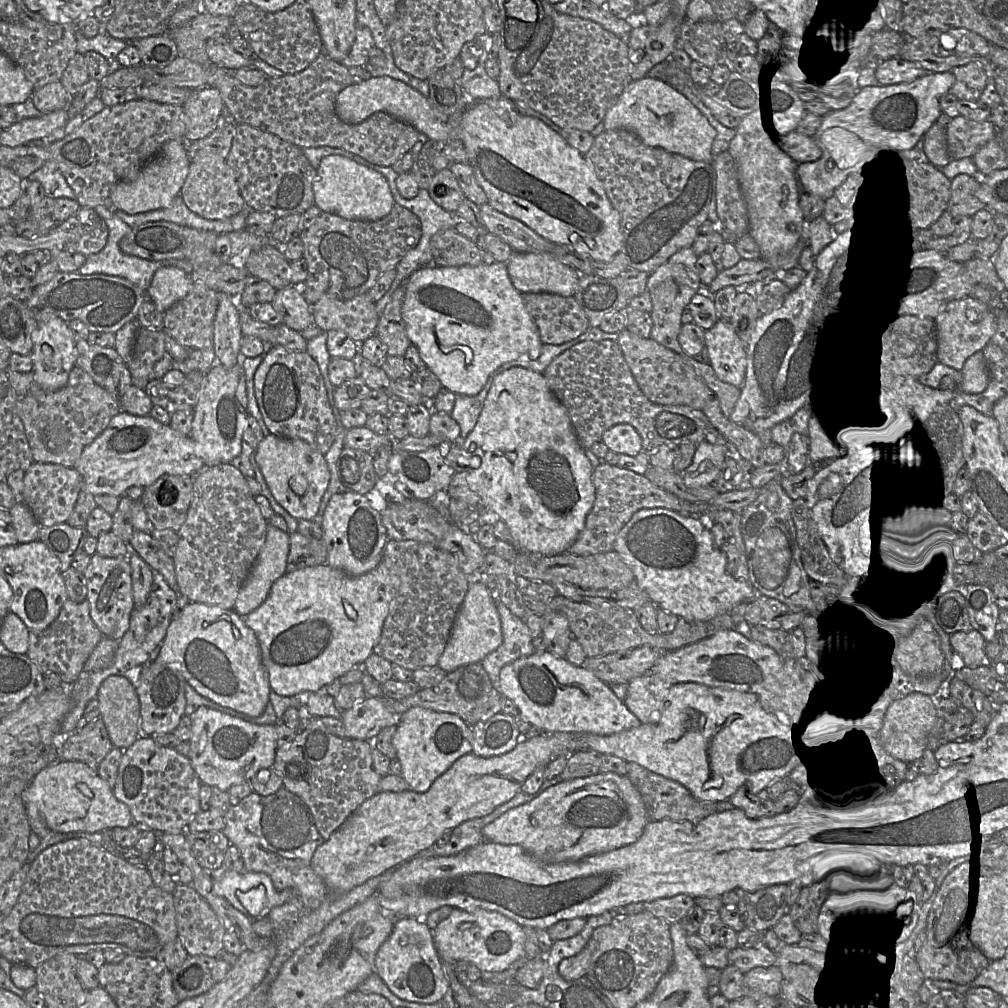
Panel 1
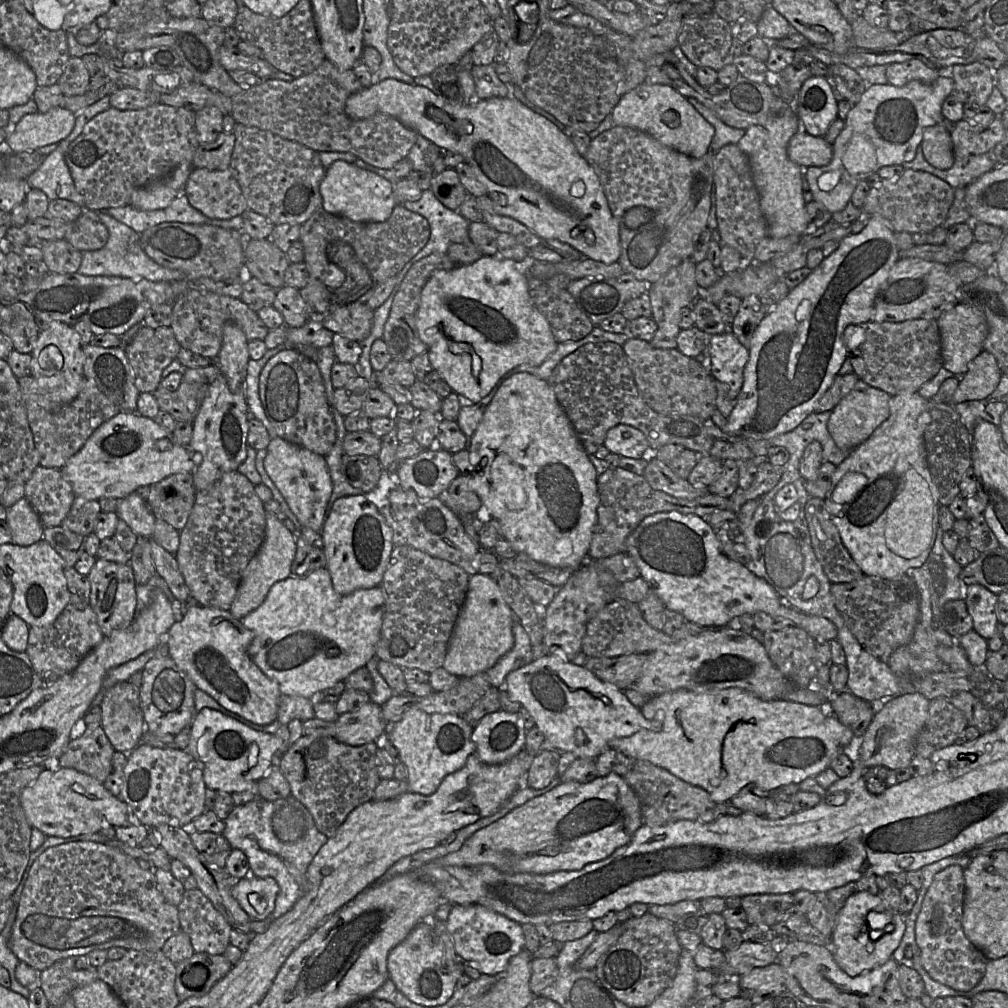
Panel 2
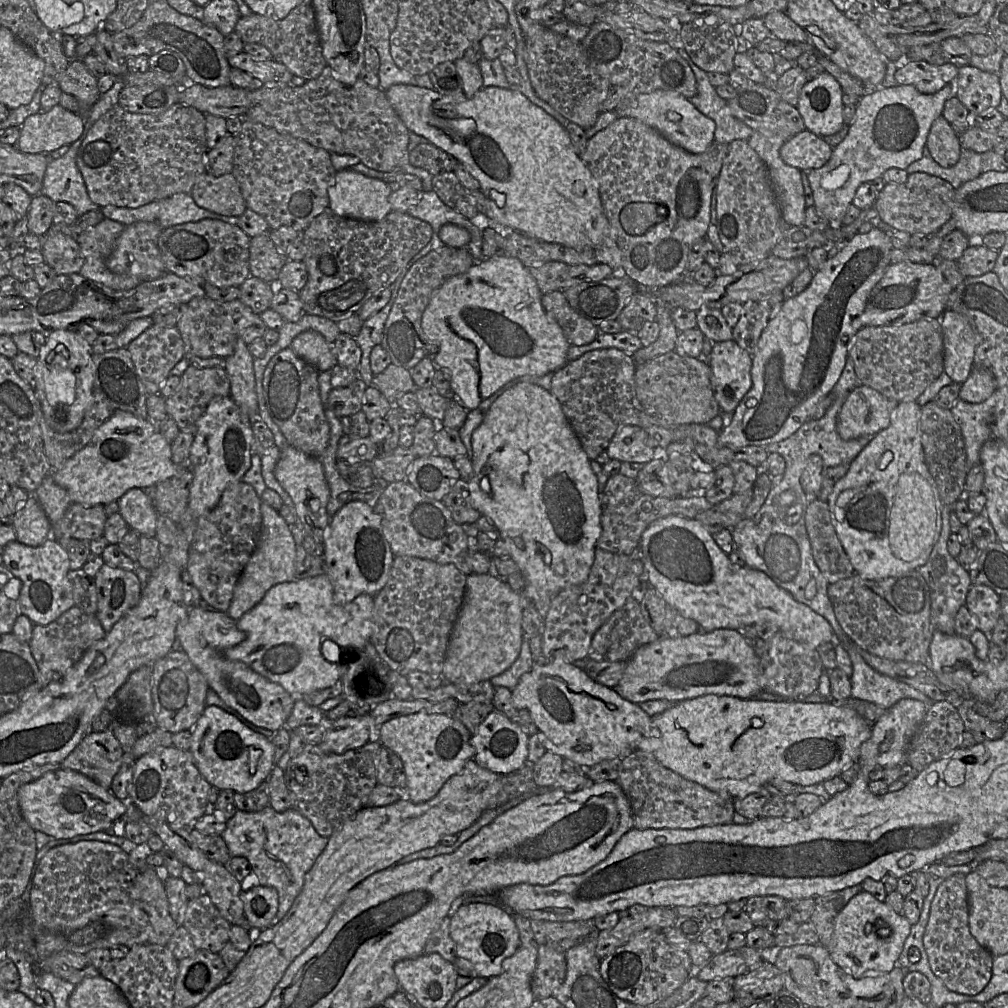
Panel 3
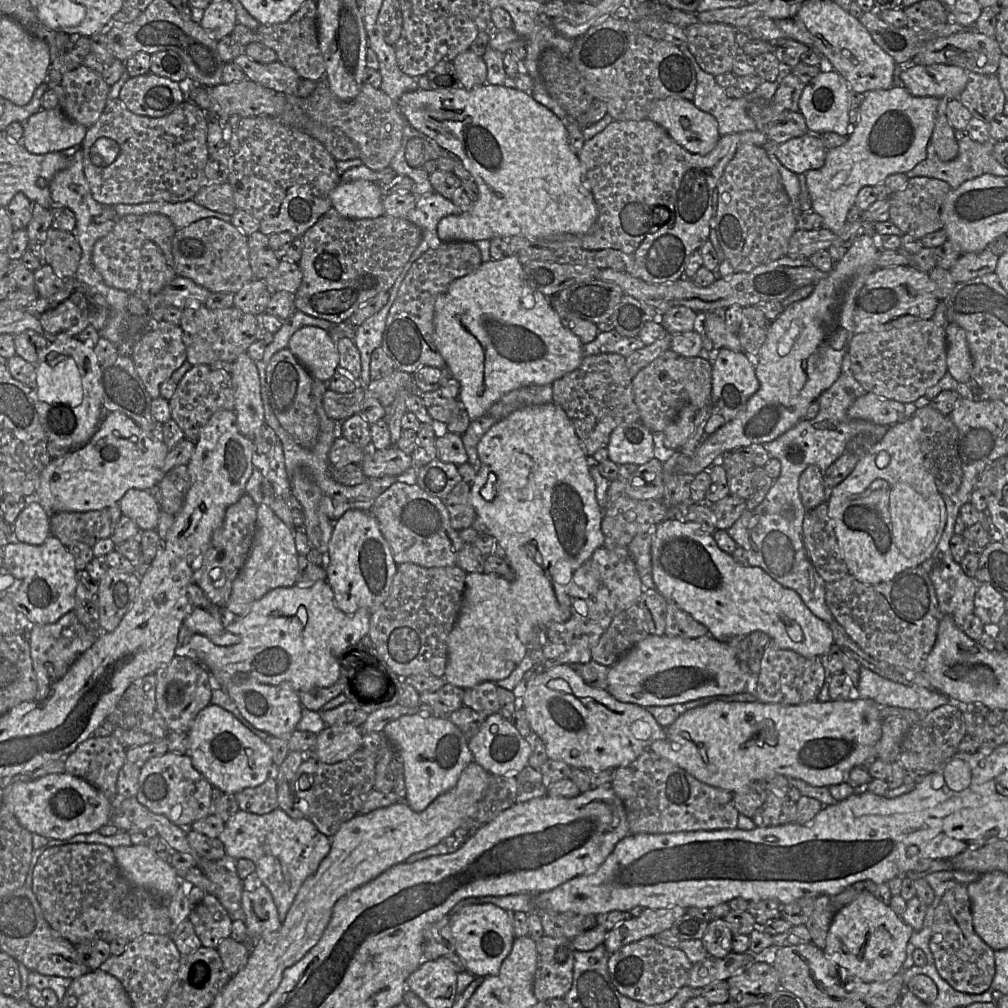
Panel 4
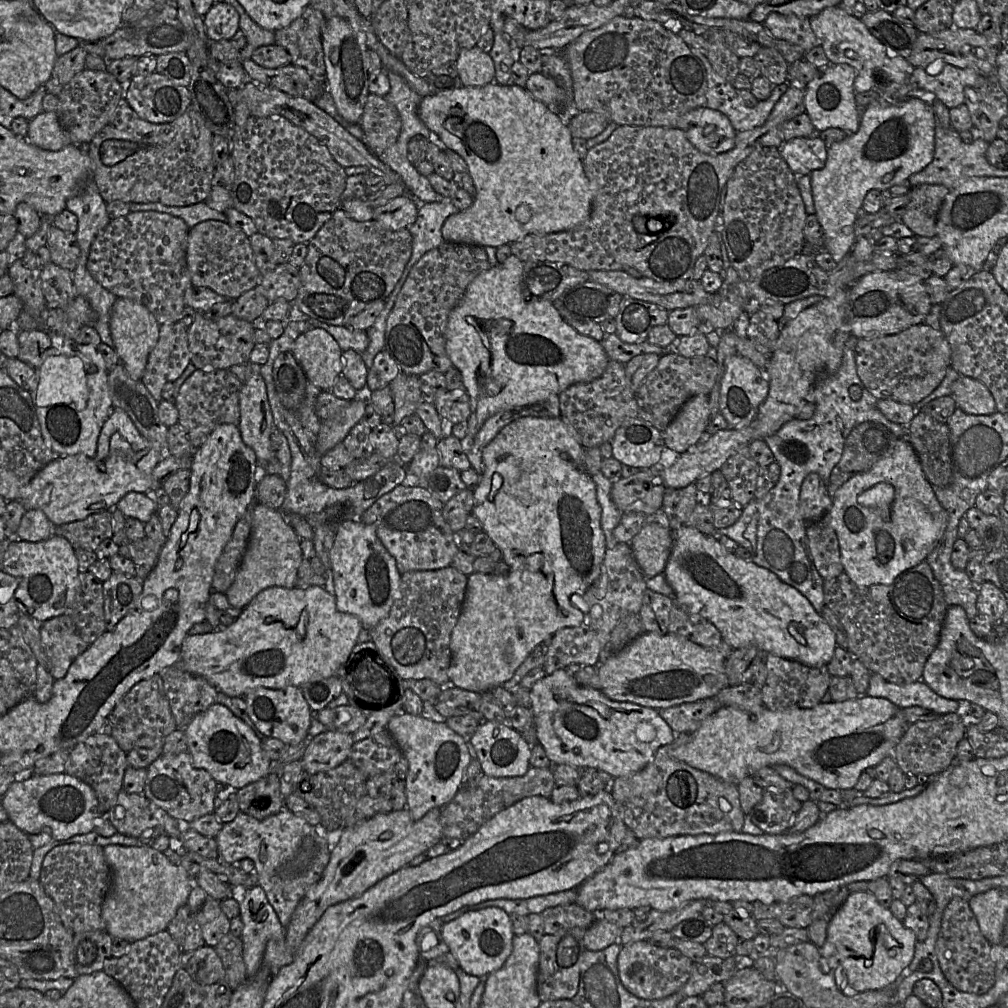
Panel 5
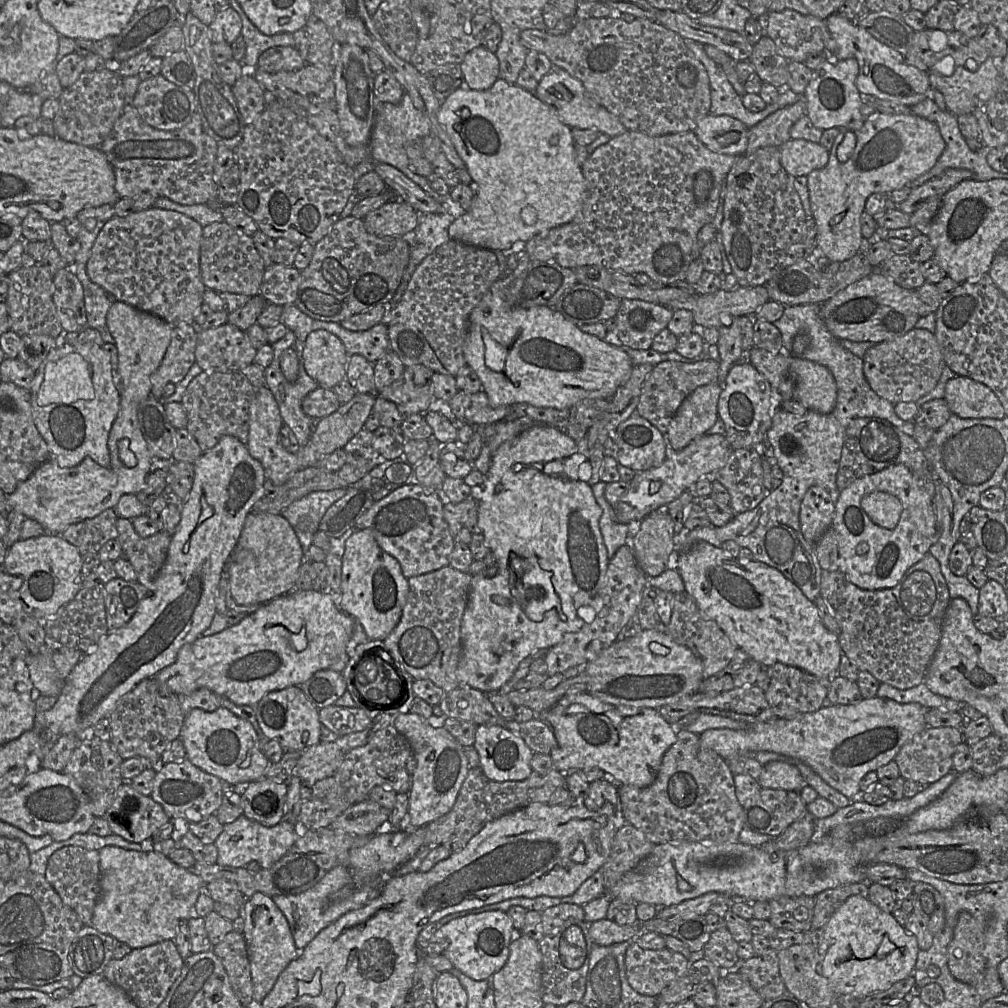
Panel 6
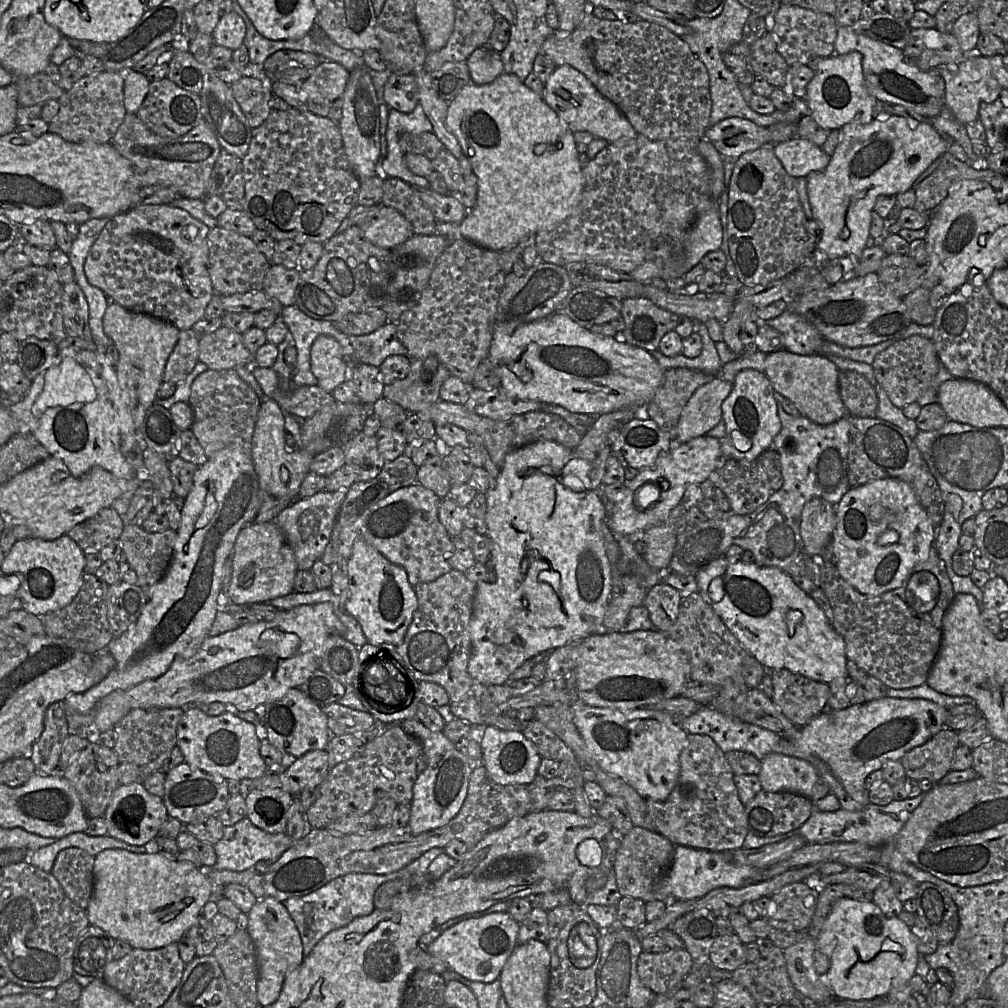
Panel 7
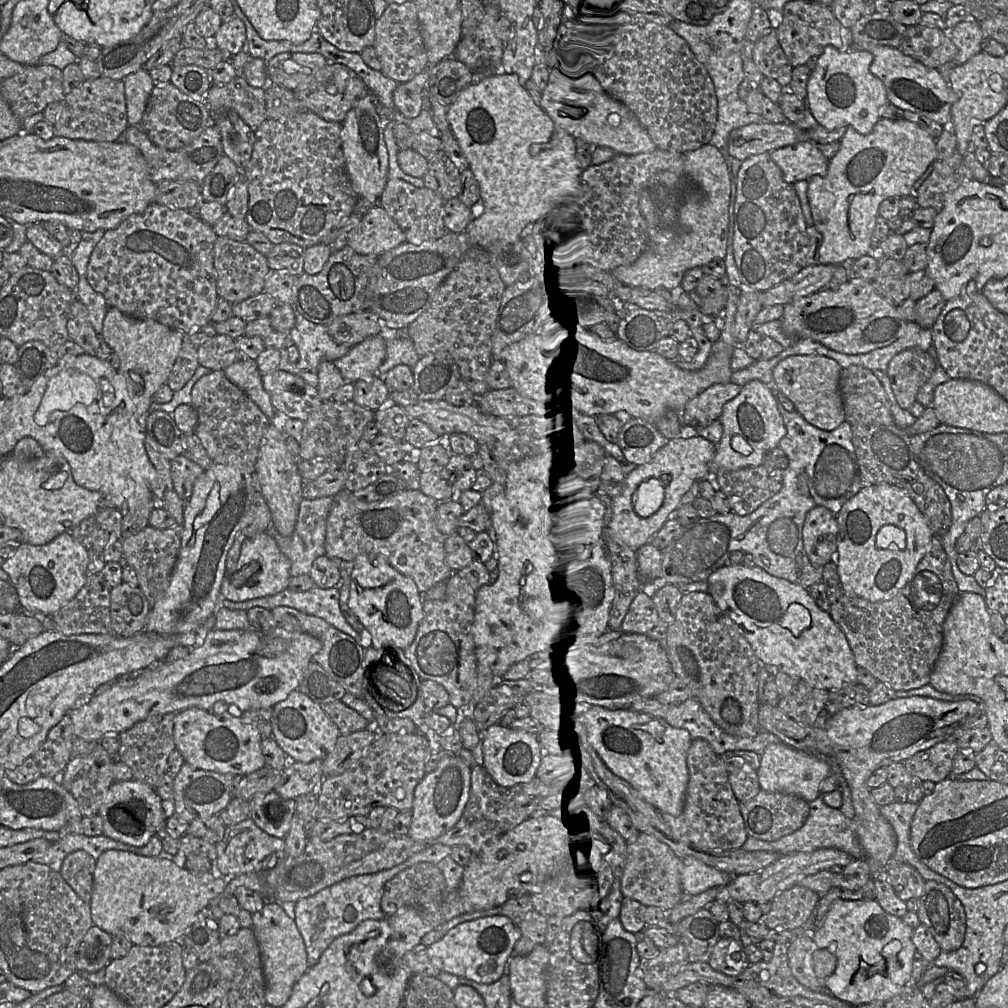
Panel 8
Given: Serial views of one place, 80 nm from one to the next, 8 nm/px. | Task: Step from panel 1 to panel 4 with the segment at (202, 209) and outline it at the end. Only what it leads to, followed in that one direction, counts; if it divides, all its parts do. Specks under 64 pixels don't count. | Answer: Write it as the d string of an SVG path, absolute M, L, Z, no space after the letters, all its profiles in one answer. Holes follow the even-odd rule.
M206 182L192 200L212 211L230 216L237 210L232 187L229 182L219 184Z

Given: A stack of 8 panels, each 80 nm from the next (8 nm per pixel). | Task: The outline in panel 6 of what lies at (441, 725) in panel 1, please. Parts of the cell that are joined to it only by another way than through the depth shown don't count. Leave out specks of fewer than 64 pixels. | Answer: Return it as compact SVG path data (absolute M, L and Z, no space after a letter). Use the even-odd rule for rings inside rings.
M412 713L396 715L392 725L407 739L416 760L416 768L411 774L408 812L404 827L418 829L451 810L470 767L464 748L444 727L434 728Z

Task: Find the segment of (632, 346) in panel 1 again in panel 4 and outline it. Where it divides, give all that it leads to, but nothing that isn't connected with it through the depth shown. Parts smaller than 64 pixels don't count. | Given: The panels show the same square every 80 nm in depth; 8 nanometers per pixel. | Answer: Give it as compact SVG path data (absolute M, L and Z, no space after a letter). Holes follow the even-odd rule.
M668 349L632 378L632 389L641 422L653 433L662 433L685 405L701 409L712 404L712 363Z

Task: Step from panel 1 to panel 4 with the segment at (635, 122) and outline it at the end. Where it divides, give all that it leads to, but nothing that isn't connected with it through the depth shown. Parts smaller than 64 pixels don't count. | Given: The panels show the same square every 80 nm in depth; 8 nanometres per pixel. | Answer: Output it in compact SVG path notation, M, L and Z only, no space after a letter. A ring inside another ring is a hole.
M682 98L658 100L648 120L663 127L675 142L693 154L707 155L721 137L715 117Z

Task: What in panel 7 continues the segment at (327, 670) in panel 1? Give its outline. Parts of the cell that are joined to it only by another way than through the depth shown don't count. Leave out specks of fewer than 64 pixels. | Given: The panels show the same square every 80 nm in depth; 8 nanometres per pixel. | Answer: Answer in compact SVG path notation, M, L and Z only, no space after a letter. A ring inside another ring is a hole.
M324 602L280 610L270 621L260 620L257 623L240 625L234 630L216 636L207 636L191 658L175 658L169 669L161 676L145 680L125 690L111 692L89 713L70 714L69 732L85 738L87 735L98 735L100 732L113 729L129 711L136 708L186 708L194 704L213 702L233 705L242 712L262 708L283 698L288 690L298 688L319 668L323 645L333 634L343 636L344 625L335 615L332 604Z

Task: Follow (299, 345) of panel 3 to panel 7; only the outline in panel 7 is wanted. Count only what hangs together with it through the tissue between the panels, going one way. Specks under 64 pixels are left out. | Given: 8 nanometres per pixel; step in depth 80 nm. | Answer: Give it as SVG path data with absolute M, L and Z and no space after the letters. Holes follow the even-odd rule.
M319 335L315 339L311 347L311 371L317 385L327 392L333 392L349 377L350 364L333 337Z

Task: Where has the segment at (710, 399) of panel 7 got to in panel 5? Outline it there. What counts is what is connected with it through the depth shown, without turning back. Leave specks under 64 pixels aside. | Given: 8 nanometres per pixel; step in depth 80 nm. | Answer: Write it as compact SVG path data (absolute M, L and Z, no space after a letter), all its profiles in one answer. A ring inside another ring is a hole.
M708 395L691 397L662 432L665 447L683 454L707 435L711 417Z

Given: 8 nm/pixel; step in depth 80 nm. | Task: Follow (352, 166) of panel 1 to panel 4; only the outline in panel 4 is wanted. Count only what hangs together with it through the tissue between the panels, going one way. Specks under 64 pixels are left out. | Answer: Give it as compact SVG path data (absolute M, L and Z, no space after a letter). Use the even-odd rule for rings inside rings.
M340 182L331 192L332 207L345 218L372 219L384 215L383 196L376 182Z

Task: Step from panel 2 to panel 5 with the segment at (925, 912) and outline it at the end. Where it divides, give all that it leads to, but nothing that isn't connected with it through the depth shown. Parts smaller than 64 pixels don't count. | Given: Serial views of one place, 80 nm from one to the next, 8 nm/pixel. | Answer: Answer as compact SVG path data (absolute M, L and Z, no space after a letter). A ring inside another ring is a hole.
M954 897L946 906L935 952L945 978L957 990L973 994L986 993L995 982L995 962L991 958L991 945L982 935L969 902Z

